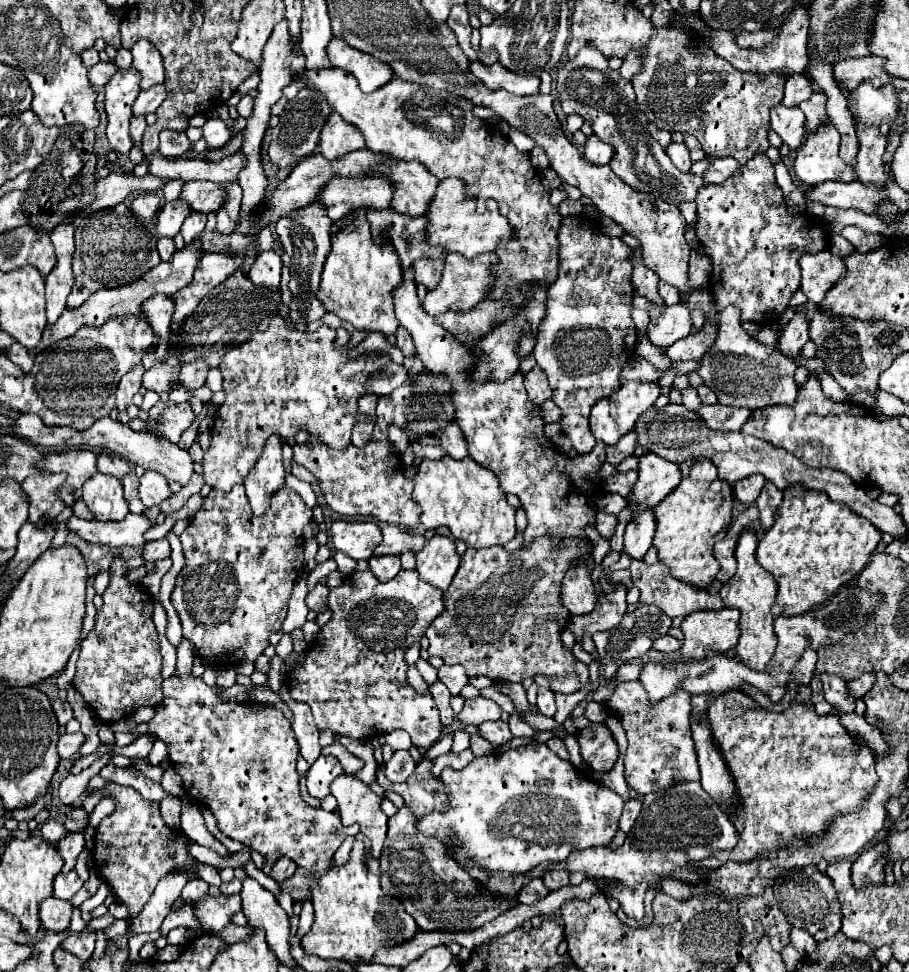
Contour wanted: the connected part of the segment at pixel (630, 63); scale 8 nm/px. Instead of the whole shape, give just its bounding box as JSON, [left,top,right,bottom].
[619,53,641,79]

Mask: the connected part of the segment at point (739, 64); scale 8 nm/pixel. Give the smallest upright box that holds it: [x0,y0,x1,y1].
[705,1,809,77]

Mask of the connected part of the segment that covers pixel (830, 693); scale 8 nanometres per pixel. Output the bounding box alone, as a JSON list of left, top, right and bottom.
[819,675,855,713]

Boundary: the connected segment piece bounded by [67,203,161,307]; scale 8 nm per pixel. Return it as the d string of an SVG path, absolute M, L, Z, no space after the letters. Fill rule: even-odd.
M125 203L115 205L115 209L95 211L89 217L85 217L75 229L75 283L67 297L67 307L83 305L87 297L99 289L111 289L139 279L143 273L147 273L161 261L155 245L157 237L143 227L143 223L131 213L131 209ZM121 241L129 241L129 249L117 249L117 265L107 265L107 251L113 251Z

